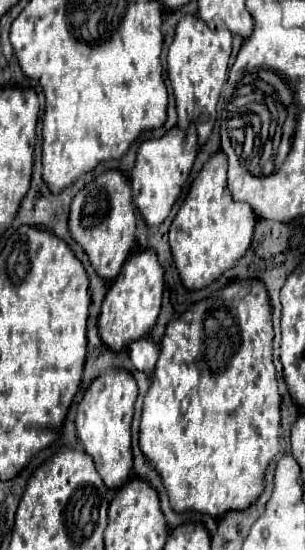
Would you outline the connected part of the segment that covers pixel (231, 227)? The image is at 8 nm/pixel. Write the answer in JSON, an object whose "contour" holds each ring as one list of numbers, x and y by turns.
{"contour":[[214,153,192,181,184,203,170,225,170,249,188,289,202,289,230,269,250,247,256,215,246,203,234,203,226,189,226,155]]}

